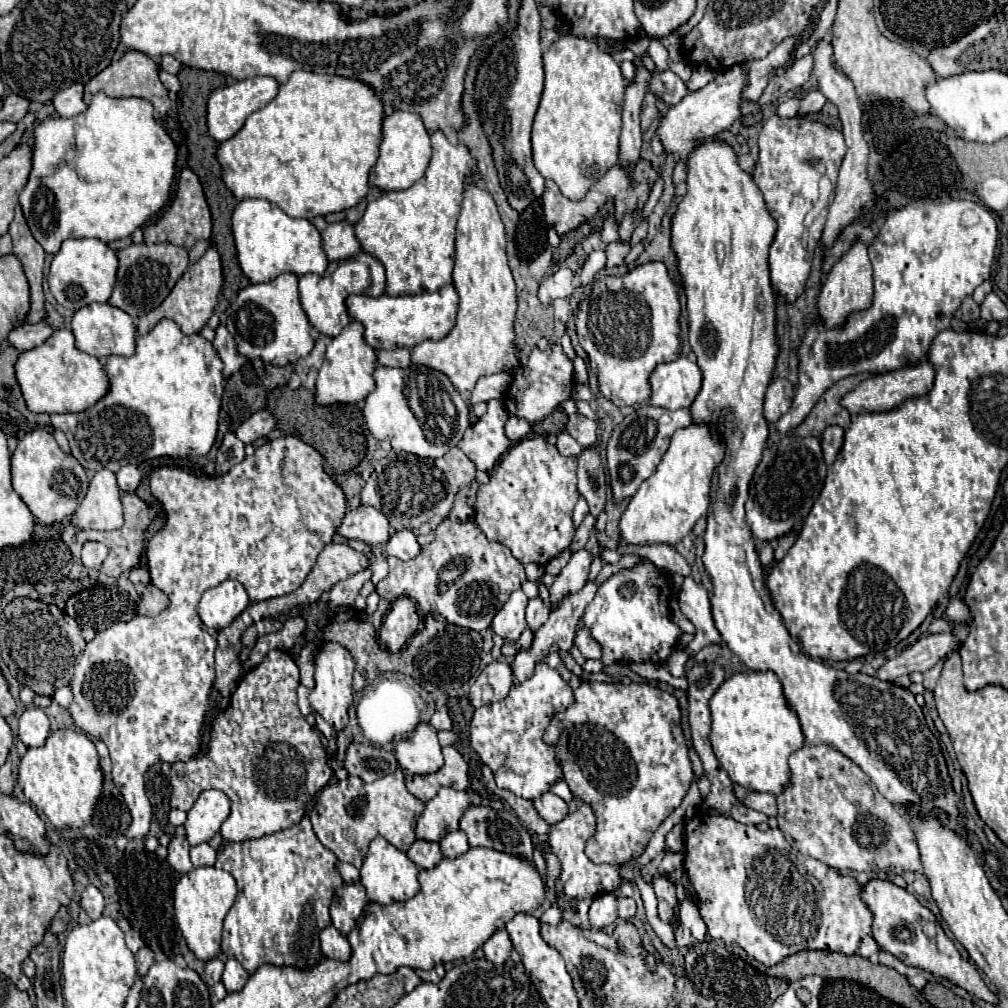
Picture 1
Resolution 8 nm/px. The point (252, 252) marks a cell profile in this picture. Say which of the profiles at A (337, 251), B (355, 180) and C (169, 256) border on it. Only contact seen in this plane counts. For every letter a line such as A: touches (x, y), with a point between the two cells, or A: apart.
A: touches (322, 247)
B: touches (276, 206)
C: apart

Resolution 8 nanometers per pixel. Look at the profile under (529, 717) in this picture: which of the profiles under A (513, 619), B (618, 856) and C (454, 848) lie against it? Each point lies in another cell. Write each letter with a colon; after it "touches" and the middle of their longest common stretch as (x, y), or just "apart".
A: apart
B: touches (548, 744)
C: apart

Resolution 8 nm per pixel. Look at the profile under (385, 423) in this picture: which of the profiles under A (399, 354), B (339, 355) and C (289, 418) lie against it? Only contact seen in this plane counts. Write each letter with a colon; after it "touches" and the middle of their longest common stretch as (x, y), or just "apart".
A: touches (393, 366)
B: touches (374, 384)
C: touches (362, 415)

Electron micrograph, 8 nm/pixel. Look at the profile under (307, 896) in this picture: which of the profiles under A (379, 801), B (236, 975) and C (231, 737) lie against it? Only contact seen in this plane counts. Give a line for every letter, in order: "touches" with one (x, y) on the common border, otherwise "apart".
A: touches (319, 840)
B: touches (240, 963)
C: touches (265, 834)

